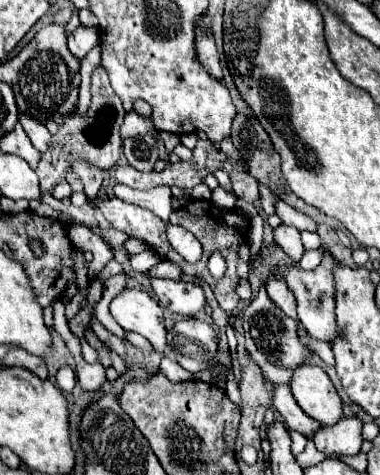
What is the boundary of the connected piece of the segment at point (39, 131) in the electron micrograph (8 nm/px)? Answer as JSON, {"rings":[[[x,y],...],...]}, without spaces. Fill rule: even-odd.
{"rings":[[[19,112],[19,124],[23,126],[23,130],[27,132],[29,140],[33,142],[33,146],[39,150],[39,152],[45,152],[51,144],[51,134],[49,130],[45,128],[43,122],[39,122],[37,118],[31,118],[29,114],[25,112]]]}

